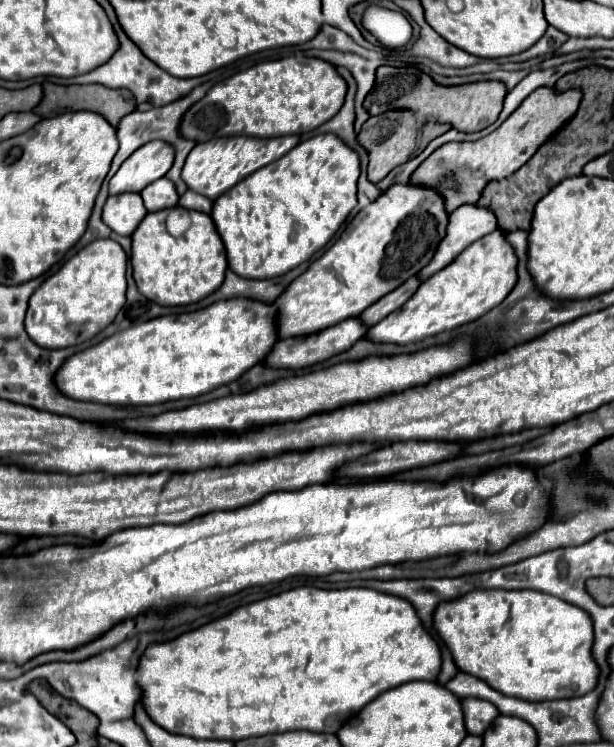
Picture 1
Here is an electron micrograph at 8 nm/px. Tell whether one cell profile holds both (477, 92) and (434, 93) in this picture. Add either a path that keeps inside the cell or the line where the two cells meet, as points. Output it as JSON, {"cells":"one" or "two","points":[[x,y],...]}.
{"cells":"one","points":[[455,94]]}

